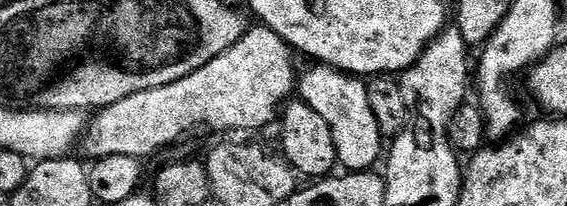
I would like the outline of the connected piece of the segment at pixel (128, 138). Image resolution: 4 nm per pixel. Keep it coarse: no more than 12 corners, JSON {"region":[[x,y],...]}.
{"region":[[263,23],[206,67],[107,105],[89,158],[264,129],[298,85]]}

